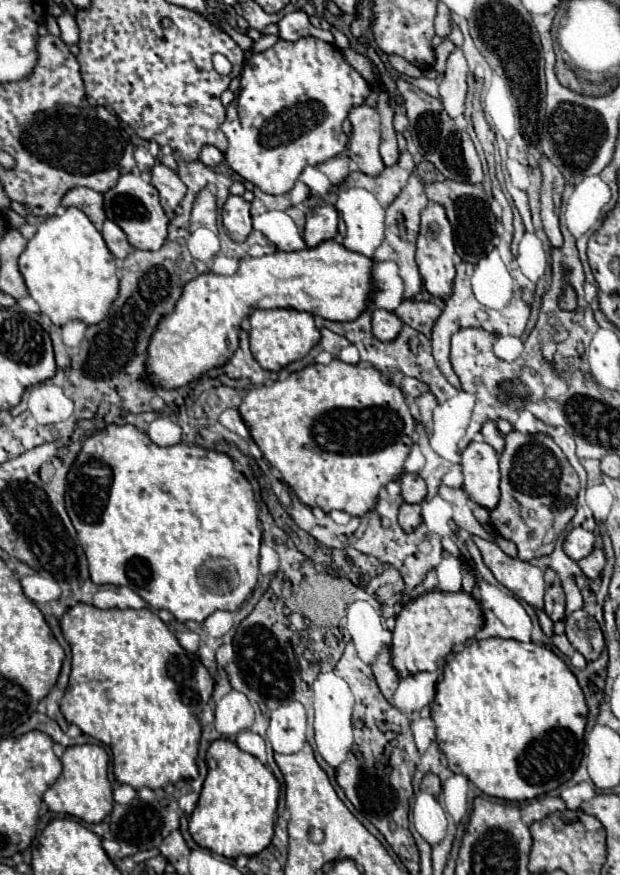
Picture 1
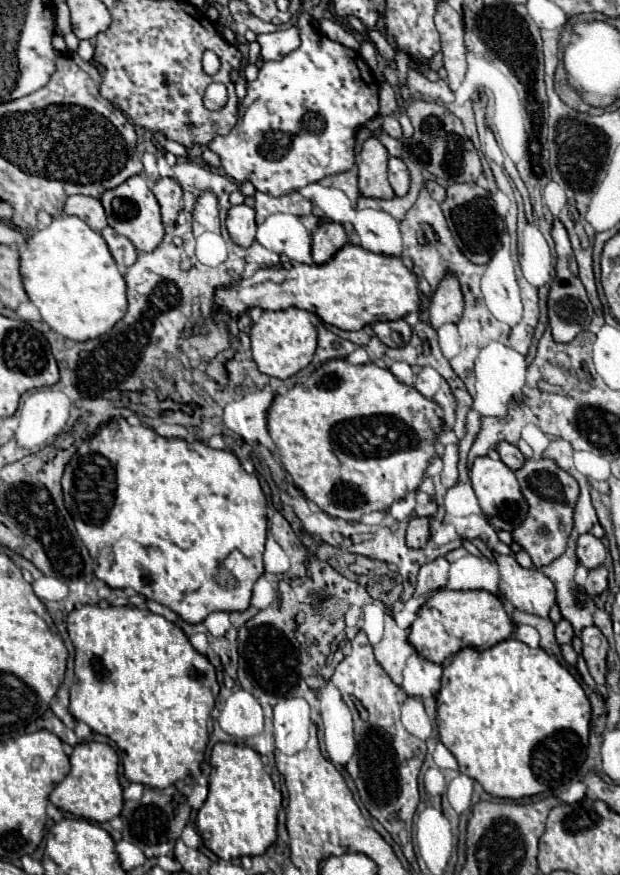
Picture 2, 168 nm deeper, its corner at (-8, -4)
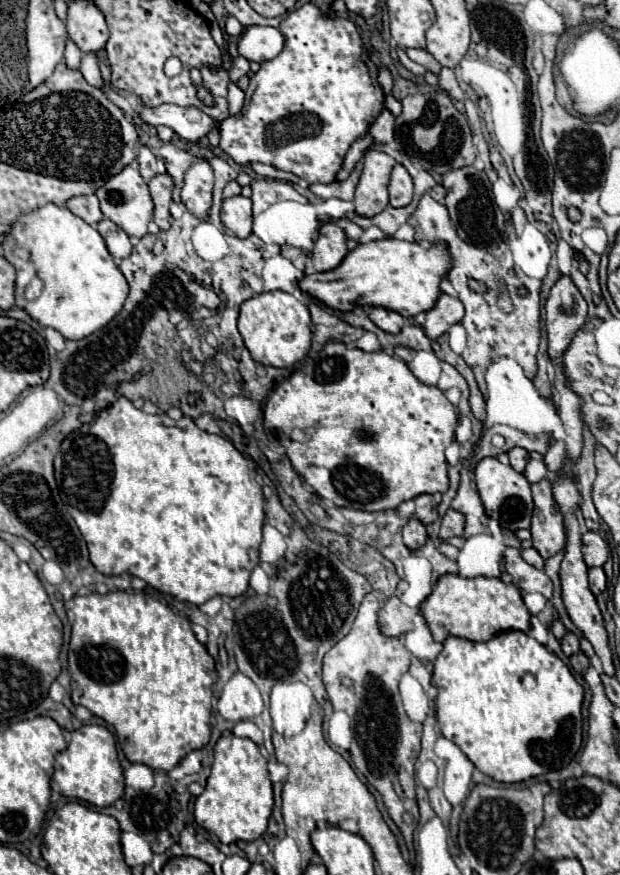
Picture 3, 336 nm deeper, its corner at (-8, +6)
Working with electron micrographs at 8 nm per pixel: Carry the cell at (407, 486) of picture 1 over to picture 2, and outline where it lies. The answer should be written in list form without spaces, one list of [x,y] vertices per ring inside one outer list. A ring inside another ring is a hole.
[[[417,492],[417,506],[415,506],[415,514],[417,516],[427,516],[431,518],[437,512],[437,502],[433,496],[425,494],[425,492]]]

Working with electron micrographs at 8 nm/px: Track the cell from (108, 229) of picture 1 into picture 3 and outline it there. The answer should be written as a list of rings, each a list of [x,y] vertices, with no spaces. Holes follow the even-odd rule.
[[[101,220],[99,222],[99,226],[97,226],[97,232],[103,236],[103,240],[105,240],[105,244],[107,244],[107,250],[109,250],[109,254],[113,256],[113,258],[127,258],[129,254],[131,254],[131,240],[129,240],[129,236],[117,226],[117,224],[113,224],[111,220]]]

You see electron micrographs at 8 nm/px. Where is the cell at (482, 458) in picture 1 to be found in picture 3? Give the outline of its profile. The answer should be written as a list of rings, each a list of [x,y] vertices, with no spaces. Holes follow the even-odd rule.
[[[483,458],[475,468],[475,482],[477,482],[477,490],[479,490],[487,516],[497,520],[501,528],[509,532],[517,532],[531,526],[533,498],[531,498],[529,482],[525,480],[523,474],[515,472],[511,466],[501,464],[497,458]]]

